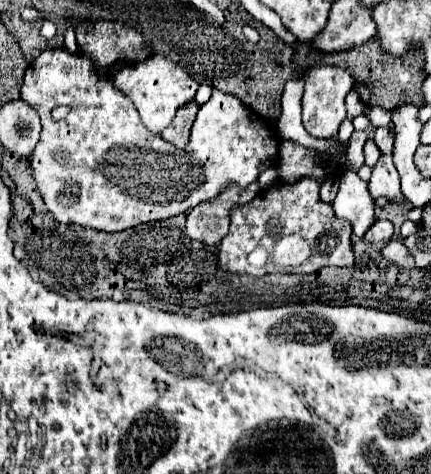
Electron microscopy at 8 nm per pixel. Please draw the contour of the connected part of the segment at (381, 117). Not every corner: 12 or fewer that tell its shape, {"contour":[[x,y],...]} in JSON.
{"contour":[[377,107],[365,109],[375,127],[391,125],[391,113]]}

